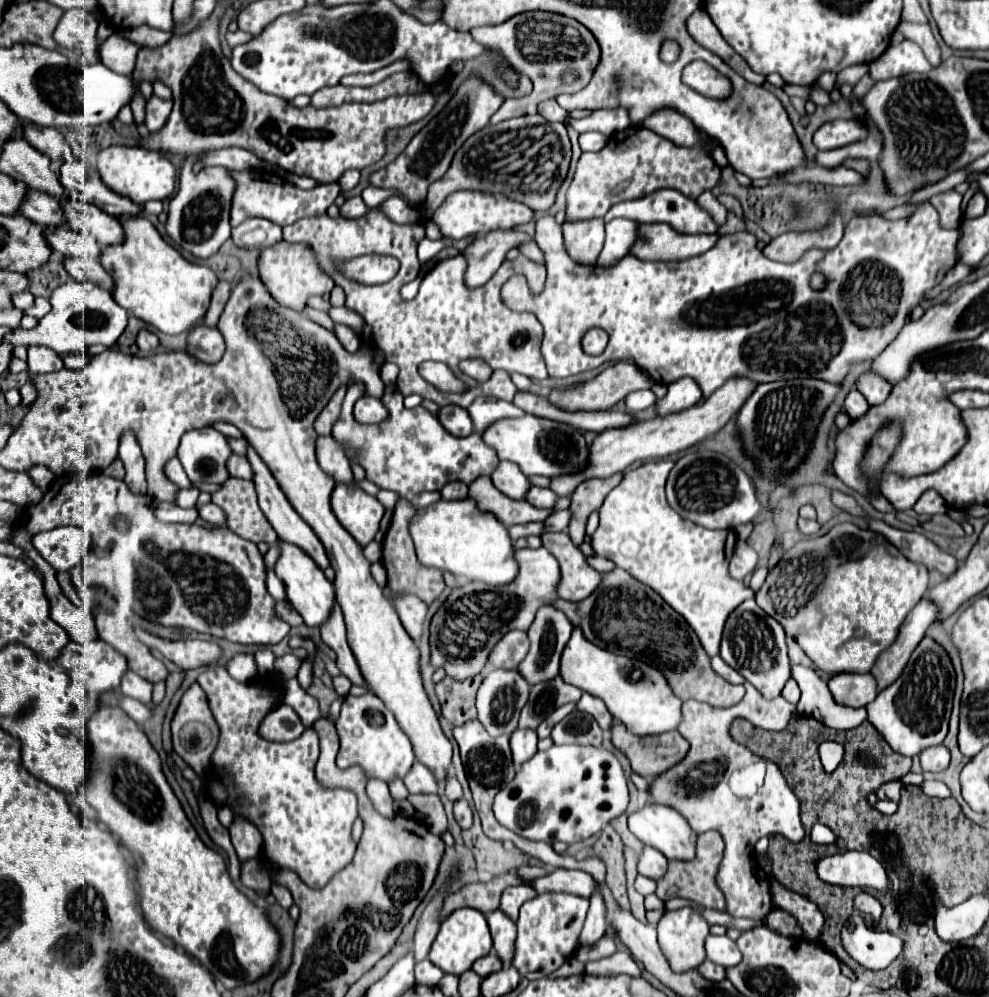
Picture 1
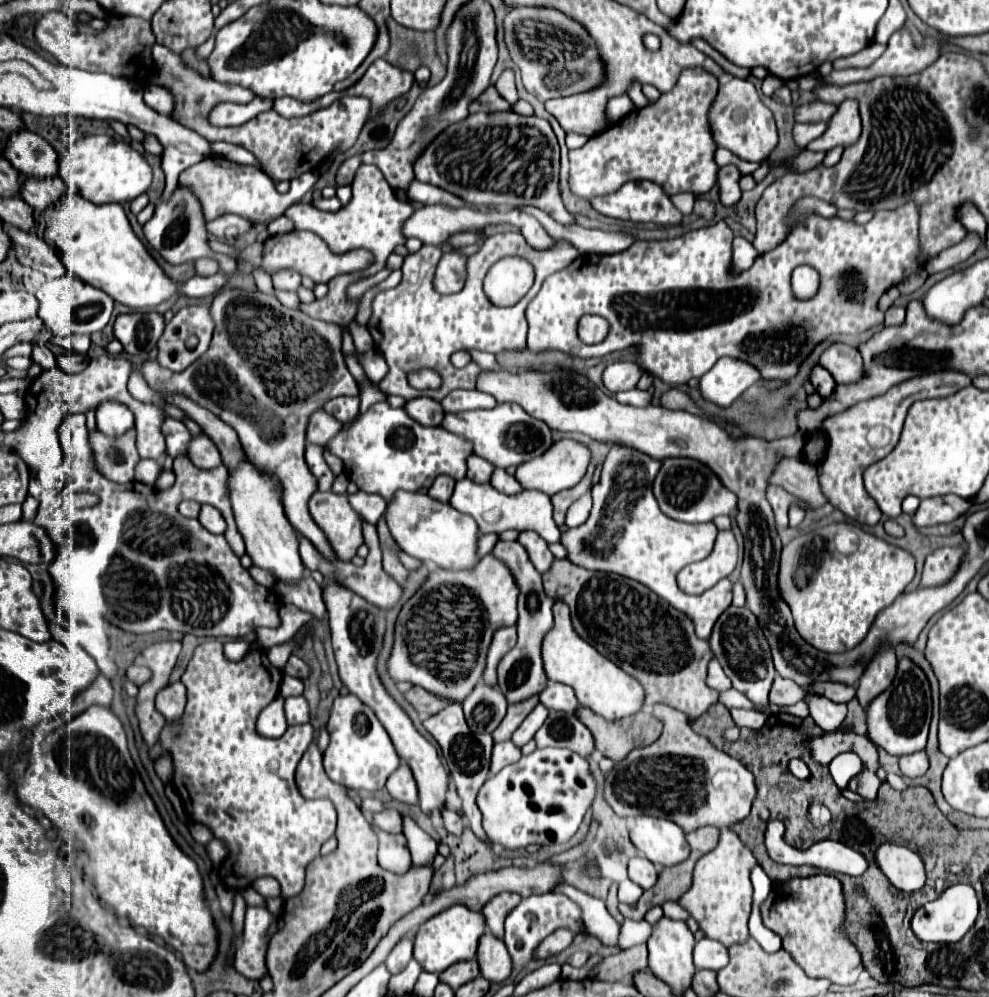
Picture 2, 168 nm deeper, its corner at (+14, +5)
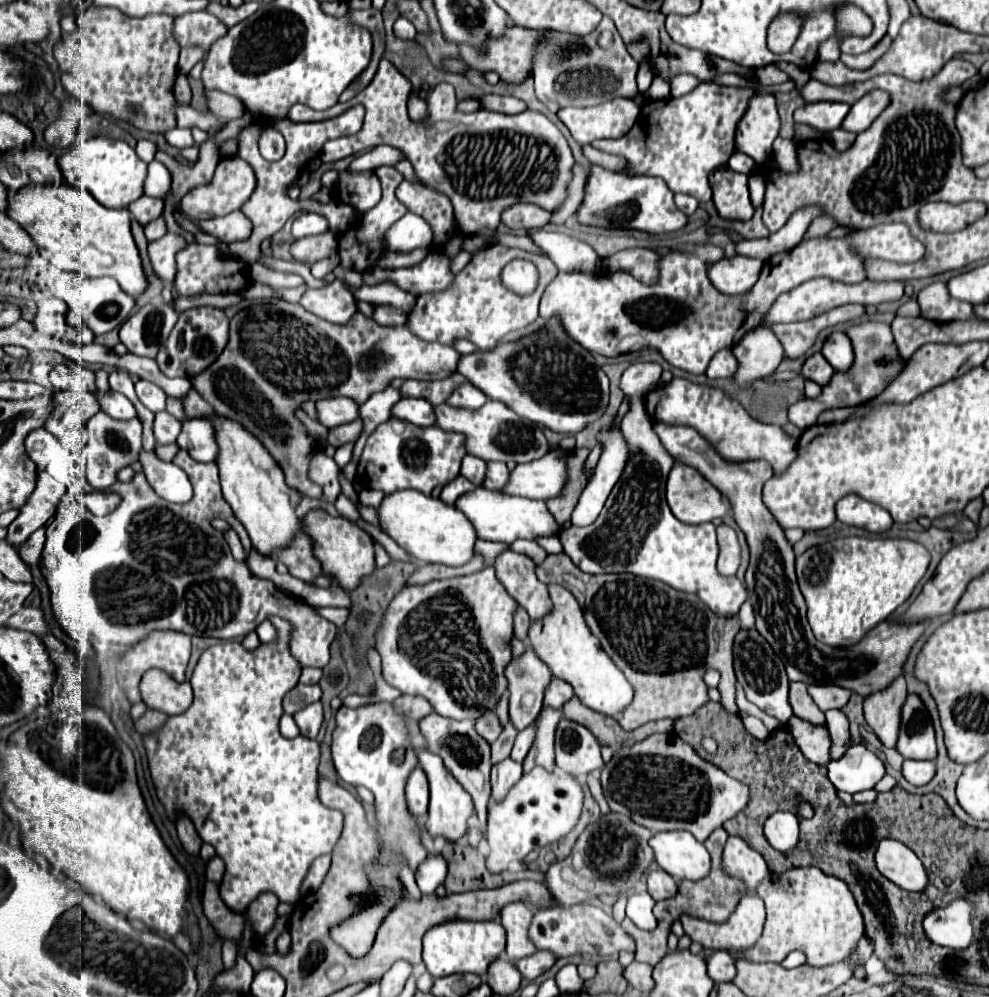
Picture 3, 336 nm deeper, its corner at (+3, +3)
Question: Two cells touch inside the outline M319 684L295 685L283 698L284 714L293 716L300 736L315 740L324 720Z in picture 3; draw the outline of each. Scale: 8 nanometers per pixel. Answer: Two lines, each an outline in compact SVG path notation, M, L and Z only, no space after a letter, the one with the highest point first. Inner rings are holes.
M298 682L291 691L285 693L282 703L284 714L293 716L304 707L321 701L321 697L322 691L319 684L302 684Z
M321 701L312 703L293 715L294 722L298 725L300 736L315 740L324 720Z

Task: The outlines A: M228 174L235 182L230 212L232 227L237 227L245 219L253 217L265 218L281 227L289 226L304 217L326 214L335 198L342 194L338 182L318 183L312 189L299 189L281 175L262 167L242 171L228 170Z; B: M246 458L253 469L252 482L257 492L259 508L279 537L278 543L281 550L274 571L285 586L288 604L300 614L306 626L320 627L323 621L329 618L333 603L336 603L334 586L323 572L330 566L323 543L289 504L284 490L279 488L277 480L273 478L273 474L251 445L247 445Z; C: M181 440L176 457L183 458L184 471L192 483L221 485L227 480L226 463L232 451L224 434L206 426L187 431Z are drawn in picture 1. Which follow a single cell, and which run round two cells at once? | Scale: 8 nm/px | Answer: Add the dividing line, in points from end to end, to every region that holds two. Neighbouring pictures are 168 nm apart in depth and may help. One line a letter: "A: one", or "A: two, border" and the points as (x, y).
A: one
B: two, border (279, 539), (298, 545), (323, 570)
C: one

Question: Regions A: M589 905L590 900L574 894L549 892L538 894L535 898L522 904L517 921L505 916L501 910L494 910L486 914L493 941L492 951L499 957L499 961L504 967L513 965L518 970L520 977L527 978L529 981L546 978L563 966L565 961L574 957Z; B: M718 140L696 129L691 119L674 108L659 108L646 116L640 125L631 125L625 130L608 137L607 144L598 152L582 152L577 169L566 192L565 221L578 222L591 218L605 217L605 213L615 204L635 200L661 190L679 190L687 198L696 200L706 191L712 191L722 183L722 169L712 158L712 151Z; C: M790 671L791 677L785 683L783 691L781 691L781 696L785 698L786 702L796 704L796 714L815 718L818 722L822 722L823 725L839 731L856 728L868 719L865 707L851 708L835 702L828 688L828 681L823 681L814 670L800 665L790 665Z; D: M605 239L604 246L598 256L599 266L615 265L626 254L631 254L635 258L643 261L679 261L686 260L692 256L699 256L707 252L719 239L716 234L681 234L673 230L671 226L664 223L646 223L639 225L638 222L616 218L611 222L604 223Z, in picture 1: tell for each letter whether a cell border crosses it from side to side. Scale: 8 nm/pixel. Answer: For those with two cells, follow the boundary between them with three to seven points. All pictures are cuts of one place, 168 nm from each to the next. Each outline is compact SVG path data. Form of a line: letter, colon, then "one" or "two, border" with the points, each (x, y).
A: two, border (516, 921), (517, 933), (514, 941), (512, 964)
B: two, border (639, 125), (649, 127), (685, 146), (698, 143), (698, 130)
C: two, border (791, 676), (799, 689), (799, 699), (796, 705)
D: two, border (640, 225), (636, 229), (637, 236), (630, 246), (628, 253)

